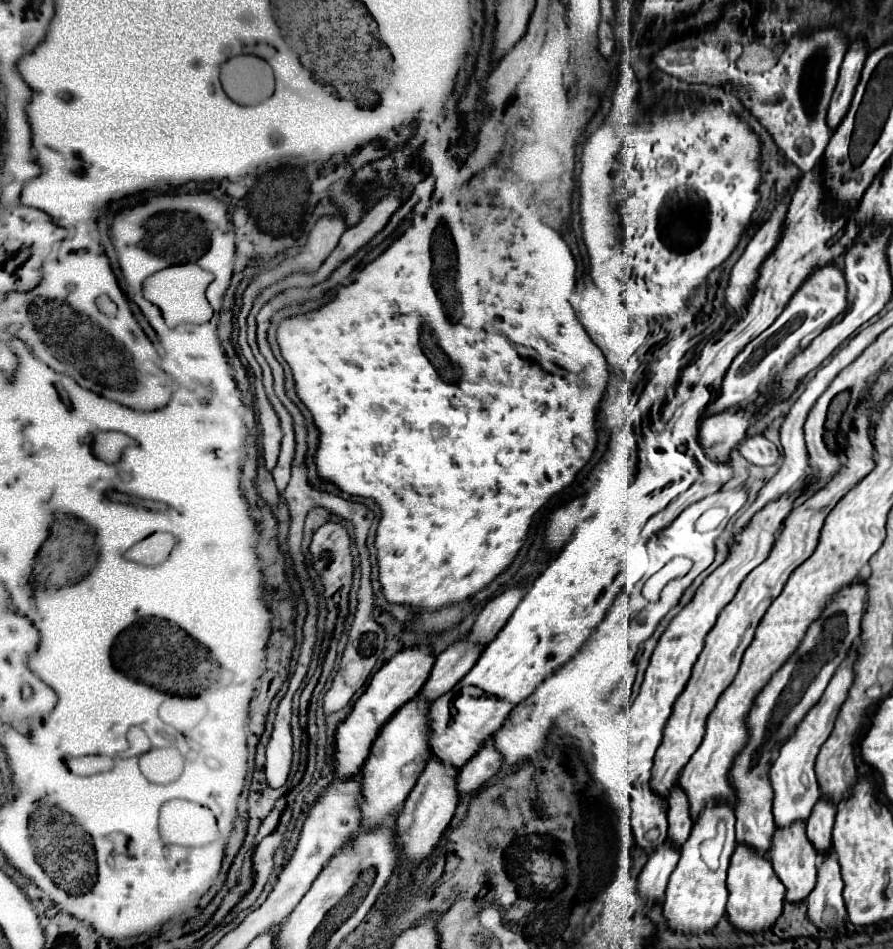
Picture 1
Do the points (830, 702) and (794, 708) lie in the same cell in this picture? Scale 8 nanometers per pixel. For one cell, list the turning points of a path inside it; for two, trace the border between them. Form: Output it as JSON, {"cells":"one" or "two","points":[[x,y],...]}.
{"cells":"two","points":[[796,728],[805,718],[805,715],[808,715],[809,711],[812,711],[812,708],[817,706],[830,683]]}

